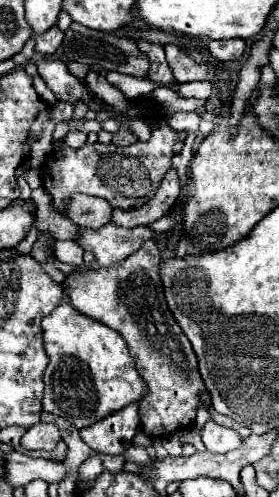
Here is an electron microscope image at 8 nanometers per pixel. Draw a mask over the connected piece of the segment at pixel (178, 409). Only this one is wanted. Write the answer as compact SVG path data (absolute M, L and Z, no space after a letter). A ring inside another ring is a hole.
M148 241L136 253L128 255L128 259L124 259L124 263L116 263L116 267L74 271L74 273L66 275L62 281L64 293L70 297L70 303L72 303L72 307L76 307L78 313L116 329L122 335L122 339L126 341L130 355L134 359L134 365L148 385L148 391L138 405L138 415L142 421L142 431L152 439L162 439L162 437L168 437L172 433L178 433L186 427L190 427L194 423L196 411L200 407L204 407L200 393L206 391L204 381L198 371L198 361L192 351L192 345L190 345L188 337L184 335L184 331L180 329L180 325L176 323L170 309L166 307L158 267L160 267L160 249L154 241Z

